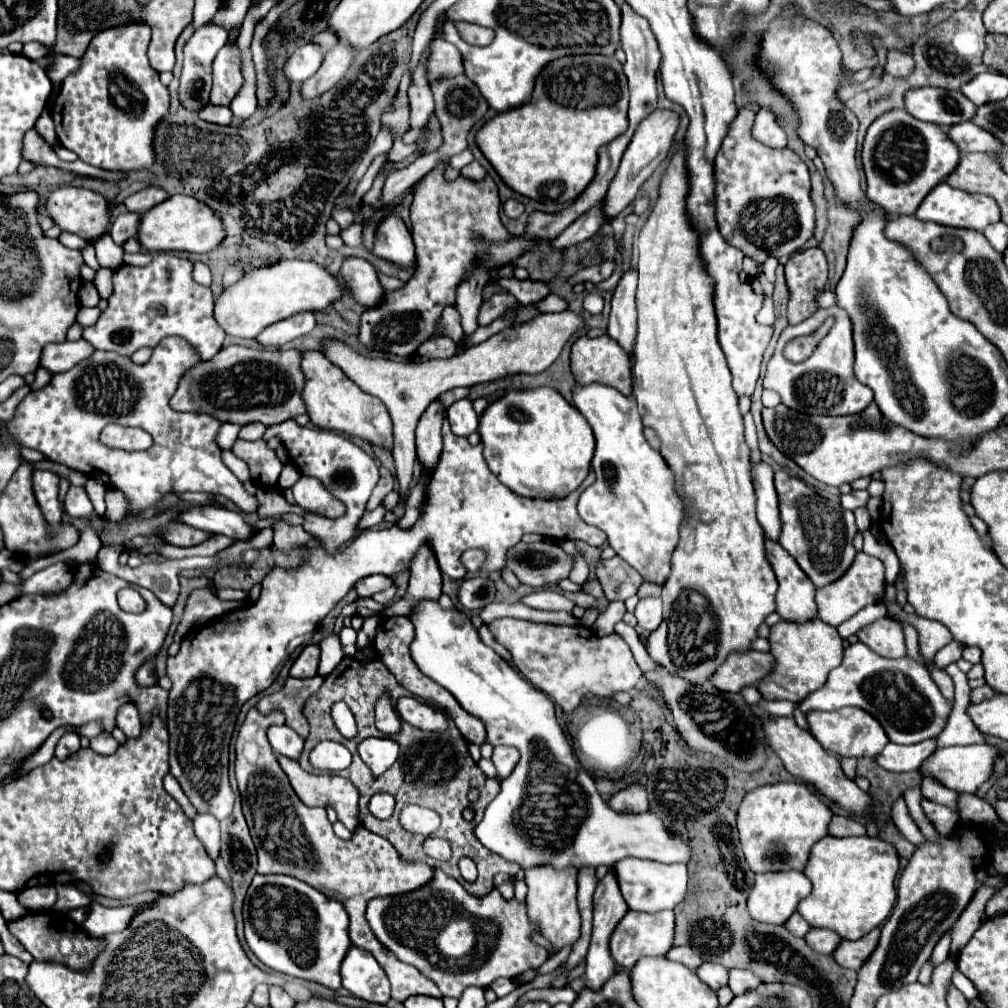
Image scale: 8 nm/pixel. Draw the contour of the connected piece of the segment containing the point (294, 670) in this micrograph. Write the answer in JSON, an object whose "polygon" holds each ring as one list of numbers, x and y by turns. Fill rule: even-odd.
{"polygon":[[308,644,302,654,296,658,296,662,290,668,292,678,312,678,316,676,318,668,318,658,320,658,320,648,318,644]]}

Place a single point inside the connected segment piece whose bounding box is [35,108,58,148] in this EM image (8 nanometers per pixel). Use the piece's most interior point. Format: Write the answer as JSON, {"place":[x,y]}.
{"place":[44,125]}

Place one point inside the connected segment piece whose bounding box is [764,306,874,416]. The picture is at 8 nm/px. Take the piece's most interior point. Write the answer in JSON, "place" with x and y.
{"place":[824,384]}

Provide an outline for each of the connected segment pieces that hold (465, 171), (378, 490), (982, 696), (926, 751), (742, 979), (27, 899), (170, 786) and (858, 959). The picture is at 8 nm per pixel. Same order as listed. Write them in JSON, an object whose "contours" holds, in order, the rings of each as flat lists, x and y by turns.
{"contours":[[[472,161,460,171,460,175,475,181,482,181,486,175,483,167,476,161]],[[380,468,380,482,376,484,376,488,374,488,374,492,372,492,372,496,370,496,370,500,368,500,368,510,374,510,376,506,380,506,380,502,384,500,384,496,388,494,388,492,392,492,394,490,394,476,388,472,388,470,384,470,384,468]],[[982,686,982,688,972,690,972,694,970,694,970,702,972,702,972,704,978,704,980,700,986,700,986,698,992,698,996,695,999,695,996,691,990,690,988,686]],[[936,738,932,740,922,740,918,744,910,744,910,746,900,746,890,742,884,752,880,752,880,756,876,756,876,762,890,770,890,772,910,772,914,770,912,762,924,762,930,754,934,754,938,742]],[[730,970,728,972,728,986,736,996,756,988,758,984,760,984,760,980,756,976,752,976,752,972,748,972,748,970]],[[48,885,27,887,18,892,16,898,26,910,50,910,56,904,56,890]],[[166,774,166,778,164,778,164,788,166,788,166,792,168,792,168,794,182,806,182,810,184,810,186,816,196,816,196,810,192,808,190,800,184,796,180,784,176,784,176,780,172,780,170,774]],[[874,928,868,936,852,942,852,940,842,940,838,948,832,952,832,958,842,966,842,968,852,968,858,970,862,962,872,954,880,938,880,928]]]}

